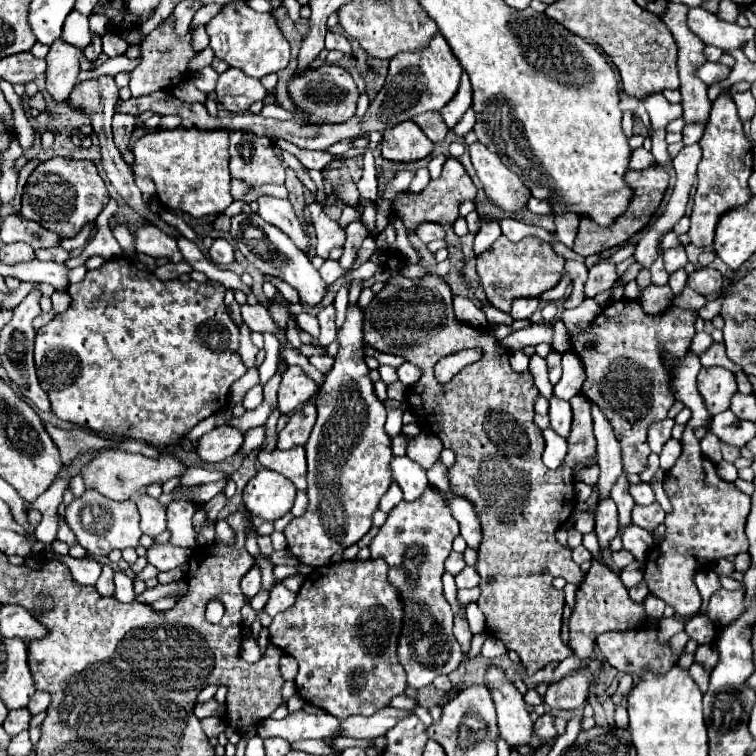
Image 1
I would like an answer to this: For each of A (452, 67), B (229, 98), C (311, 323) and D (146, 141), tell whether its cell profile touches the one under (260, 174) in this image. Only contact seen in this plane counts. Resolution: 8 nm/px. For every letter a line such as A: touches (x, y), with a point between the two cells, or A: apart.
A: touches (253, 133)
B: apart
C: apart
D: touches (229, 156)

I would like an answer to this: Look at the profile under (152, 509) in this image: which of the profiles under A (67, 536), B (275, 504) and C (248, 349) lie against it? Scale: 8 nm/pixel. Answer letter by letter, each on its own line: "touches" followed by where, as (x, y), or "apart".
A: apart
B: apart
C: apart

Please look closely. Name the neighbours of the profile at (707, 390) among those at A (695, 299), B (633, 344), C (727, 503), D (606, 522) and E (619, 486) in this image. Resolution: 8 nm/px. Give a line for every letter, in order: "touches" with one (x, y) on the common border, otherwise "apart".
A: apart
B: apart
C: touches (701, 395)
D: apart
E: apart

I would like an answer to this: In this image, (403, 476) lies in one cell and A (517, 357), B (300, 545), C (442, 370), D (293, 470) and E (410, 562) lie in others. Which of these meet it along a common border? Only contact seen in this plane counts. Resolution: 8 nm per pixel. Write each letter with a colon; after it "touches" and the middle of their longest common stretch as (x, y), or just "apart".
A: apart
B: touches (390, 468)
C: apart
D: apart
E: touches (417, 498)

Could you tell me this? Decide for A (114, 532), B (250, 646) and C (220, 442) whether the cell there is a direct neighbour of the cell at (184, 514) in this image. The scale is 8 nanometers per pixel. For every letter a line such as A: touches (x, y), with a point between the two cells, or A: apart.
A: apart
B: apart
C: apart

